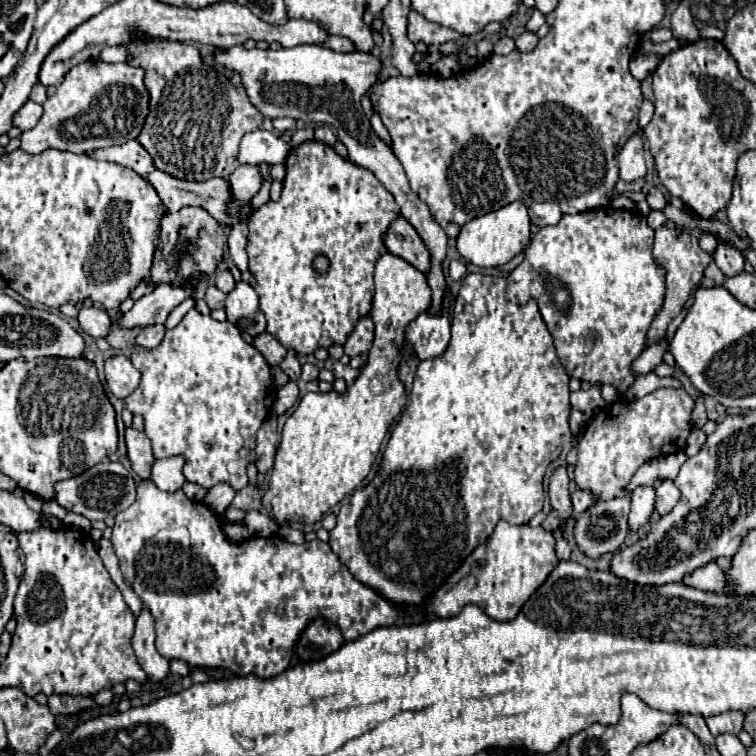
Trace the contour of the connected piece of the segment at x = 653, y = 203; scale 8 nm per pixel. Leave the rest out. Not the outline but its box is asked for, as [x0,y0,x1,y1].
[647,187,667,211]

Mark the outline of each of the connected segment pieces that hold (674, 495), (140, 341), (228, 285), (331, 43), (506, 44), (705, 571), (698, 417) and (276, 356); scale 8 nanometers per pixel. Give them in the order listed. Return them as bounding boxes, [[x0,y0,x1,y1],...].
[[655,481,679,515],[137,325,165,349],[215,269,235,293],[323,35,357,53],[493,37,515,55],[683,563,733,593],[693,395,707,427],[253,333,287,365]]

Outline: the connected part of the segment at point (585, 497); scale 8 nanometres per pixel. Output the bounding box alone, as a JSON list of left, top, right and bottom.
[571,491,593,519]

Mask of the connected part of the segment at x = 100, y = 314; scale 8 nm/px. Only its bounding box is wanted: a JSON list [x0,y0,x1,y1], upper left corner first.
[79,307,111,337]

